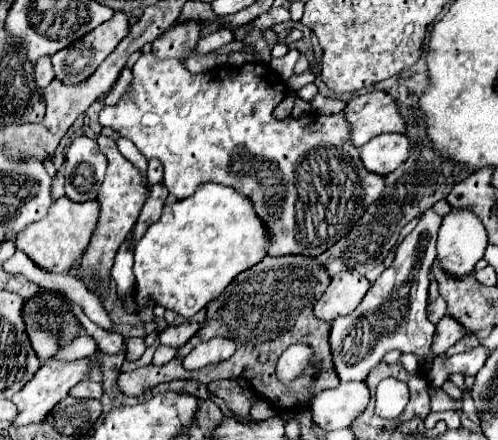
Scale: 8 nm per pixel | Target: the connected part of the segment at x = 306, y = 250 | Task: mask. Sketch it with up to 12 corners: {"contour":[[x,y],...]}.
{"contour":[[143,54],[99,122],[319,256],[383,192],[339,114],[275,120],[267,64]]}

